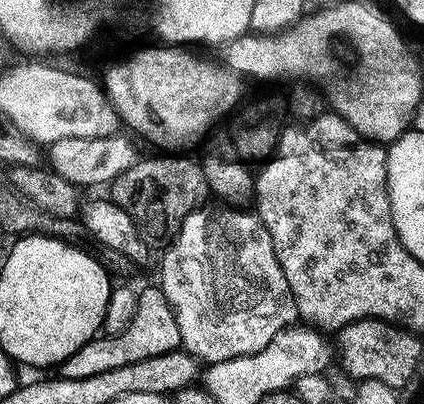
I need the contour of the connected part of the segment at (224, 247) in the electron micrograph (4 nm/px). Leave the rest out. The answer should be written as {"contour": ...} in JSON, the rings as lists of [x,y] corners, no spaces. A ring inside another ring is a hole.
{"contour":[[[222,203],[208,204],[188,215],[179,235],[171,242],[171,250],[163,257],[161,288],[177,315],[182,348],[201,363],[212,366],[265,351],[277,335],[300,320],[289,279],[285,279],[279,266],[273,239],[254,212],[228,208]]]}

